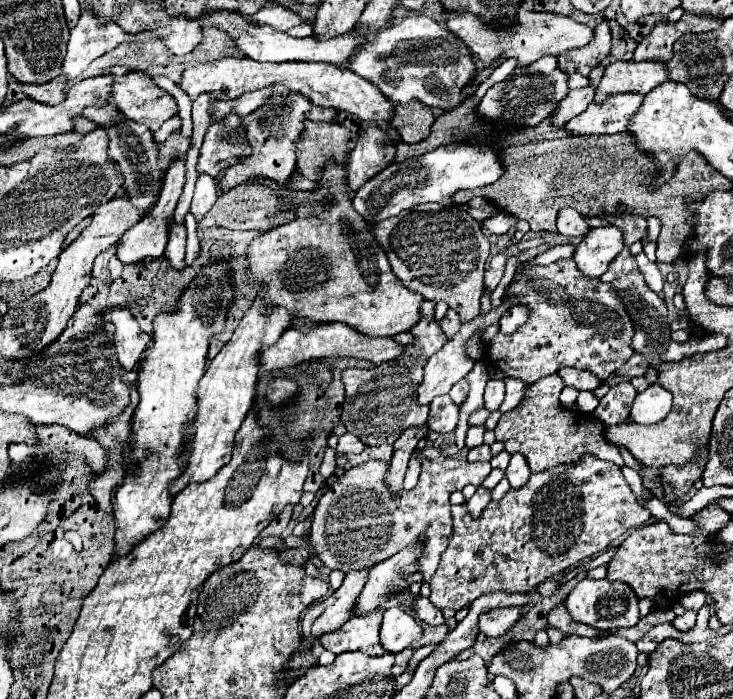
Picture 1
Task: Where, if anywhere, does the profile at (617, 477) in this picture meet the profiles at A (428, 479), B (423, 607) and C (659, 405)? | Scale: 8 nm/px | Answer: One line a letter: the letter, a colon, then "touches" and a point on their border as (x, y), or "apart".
A: touches (446, 545)
B: touches (433, 604)
C: apart

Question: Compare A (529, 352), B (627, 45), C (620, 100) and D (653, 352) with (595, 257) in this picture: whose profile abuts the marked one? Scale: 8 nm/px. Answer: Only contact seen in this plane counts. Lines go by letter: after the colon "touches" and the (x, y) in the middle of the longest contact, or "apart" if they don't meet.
A: touches (582, 272)
B: apart
C: apart
D: touches (612, 261)

